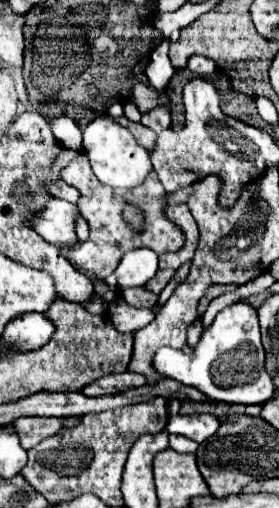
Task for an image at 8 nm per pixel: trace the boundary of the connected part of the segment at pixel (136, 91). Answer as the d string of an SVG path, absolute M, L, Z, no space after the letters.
M135 85L129 99L139 107L139 111L149 111L149 109L153 109L153 107L157 107L161 103L157 91L149 89L145 85Z

